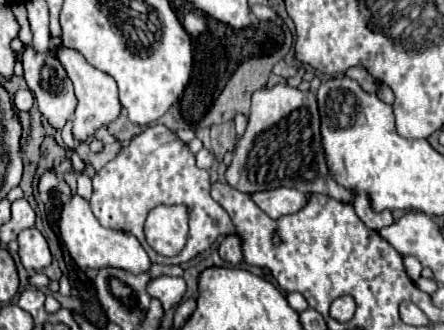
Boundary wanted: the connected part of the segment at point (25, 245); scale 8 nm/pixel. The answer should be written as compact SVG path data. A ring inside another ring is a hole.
M36 227L24 229L24 231L18 235L18 245L20 245L20 249L18 249L20 263L22 263L26 269L42 271L44 267L50 265L52 255L50 255L48 243L46 243L44 235L42 235Z

